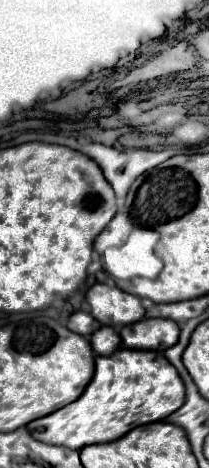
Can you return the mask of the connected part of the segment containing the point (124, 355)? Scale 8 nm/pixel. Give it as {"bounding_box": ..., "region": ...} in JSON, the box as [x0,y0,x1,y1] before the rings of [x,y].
{"bounding_box":[27,348,183,450],"region":[[[119,348],[111,356],[95,358],[95,376],[75,402],[29,422],[27,430],[39,442],[81,450],[89,444],[113,442],[137,426],[165,420],[181,408],[183,400],[183,380],[161,352]]]}

